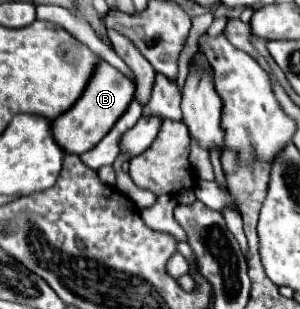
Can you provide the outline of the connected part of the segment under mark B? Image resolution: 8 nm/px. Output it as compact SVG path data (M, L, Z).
M99 62L81 100L75 102L73 108L69 108L65 114L55 118L51 130L55 130L55 138L59 138L59 142L63 142L63 146L67 146L67 152L83 154L89 148L93 148L113 128L113 124L123 116L123 112L131 104L133 96L135 96L133 80L129 76L121 74L119 70L115 70L111 64Z

